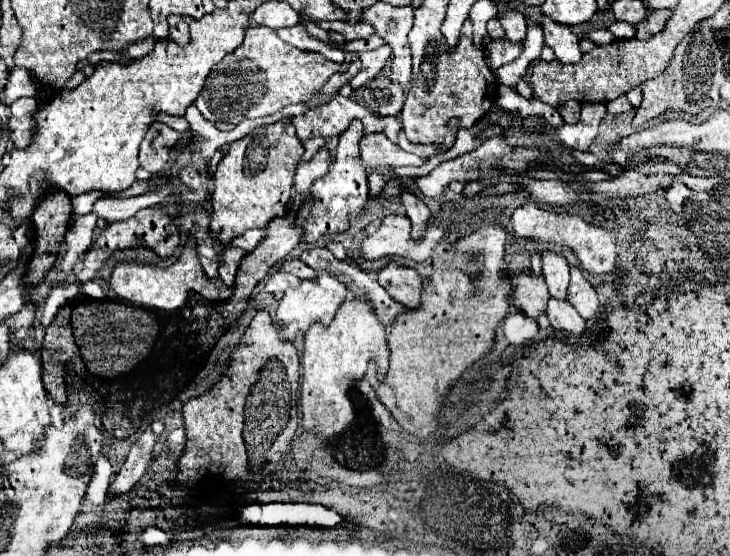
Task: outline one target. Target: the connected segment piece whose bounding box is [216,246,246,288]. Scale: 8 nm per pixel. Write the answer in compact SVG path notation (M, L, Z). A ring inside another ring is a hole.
M230 246L228 250L220 250L220 248L218 248L218 256L216 256L216 260L220 262L220 270L218 270L218 272L220 272L220 280L222 280L228 288L234 286L236 270L238 270L238 266L240 266L244 254L246 254L244 250L234 248L234 246Z

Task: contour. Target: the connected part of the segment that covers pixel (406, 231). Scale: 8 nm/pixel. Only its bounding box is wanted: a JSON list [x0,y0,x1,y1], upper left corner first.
[360,206,454,262]

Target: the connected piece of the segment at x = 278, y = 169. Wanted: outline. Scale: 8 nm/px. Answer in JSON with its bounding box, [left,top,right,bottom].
[210,120,304,246]

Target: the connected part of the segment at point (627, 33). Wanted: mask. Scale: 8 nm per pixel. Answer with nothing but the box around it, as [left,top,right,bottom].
[608,21,635,40]

